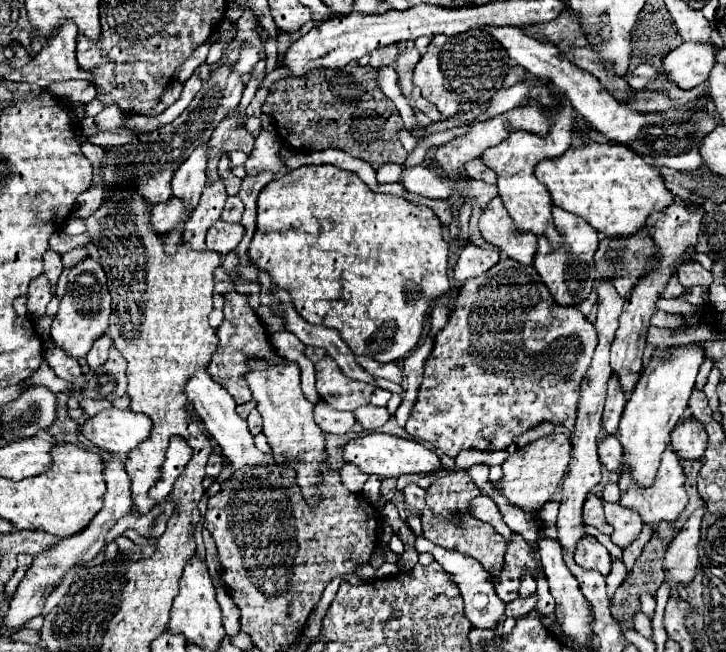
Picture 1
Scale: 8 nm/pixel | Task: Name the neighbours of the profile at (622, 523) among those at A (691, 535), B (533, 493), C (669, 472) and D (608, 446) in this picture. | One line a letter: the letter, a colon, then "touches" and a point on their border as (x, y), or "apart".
A: apart
B: apart
C: touches (632, 508)
D: apart

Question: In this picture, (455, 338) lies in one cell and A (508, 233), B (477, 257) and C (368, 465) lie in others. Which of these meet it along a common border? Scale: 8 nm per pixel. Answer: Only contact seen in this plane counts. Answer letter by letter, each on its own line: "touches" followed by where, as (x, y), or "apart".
A: touches (519, 261)
B: touches (481, 274)
C: touches (423, 444)

